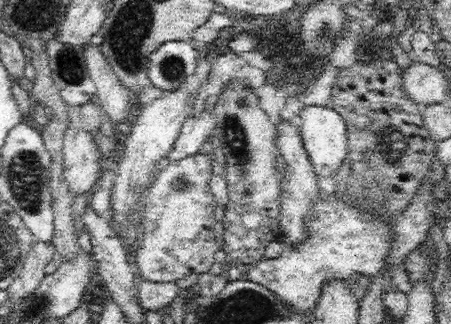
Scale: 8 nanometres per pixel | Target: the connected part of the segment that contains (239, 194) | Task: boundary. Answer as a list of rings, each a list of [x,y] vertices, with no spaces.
[[[233,81],[223,87],[223,92],[215,103],[214,128],[215,137],[222,143],[222,151],[226,158],[224,168],[224,177],[227,180],[229,200],[224,209],[224,234],[222,235],[224,243],[223,249],[227,258],[234,259],[241,263],[255,263],[265,258],[267,244],[271,241],[280,239],[280,217],[281,217],[281,183],[280,176],[276,167],[276,140],[278,137],[277,127],[271,123],[265,111],[260,107],[260,98],[248,91],[245,83]]]

